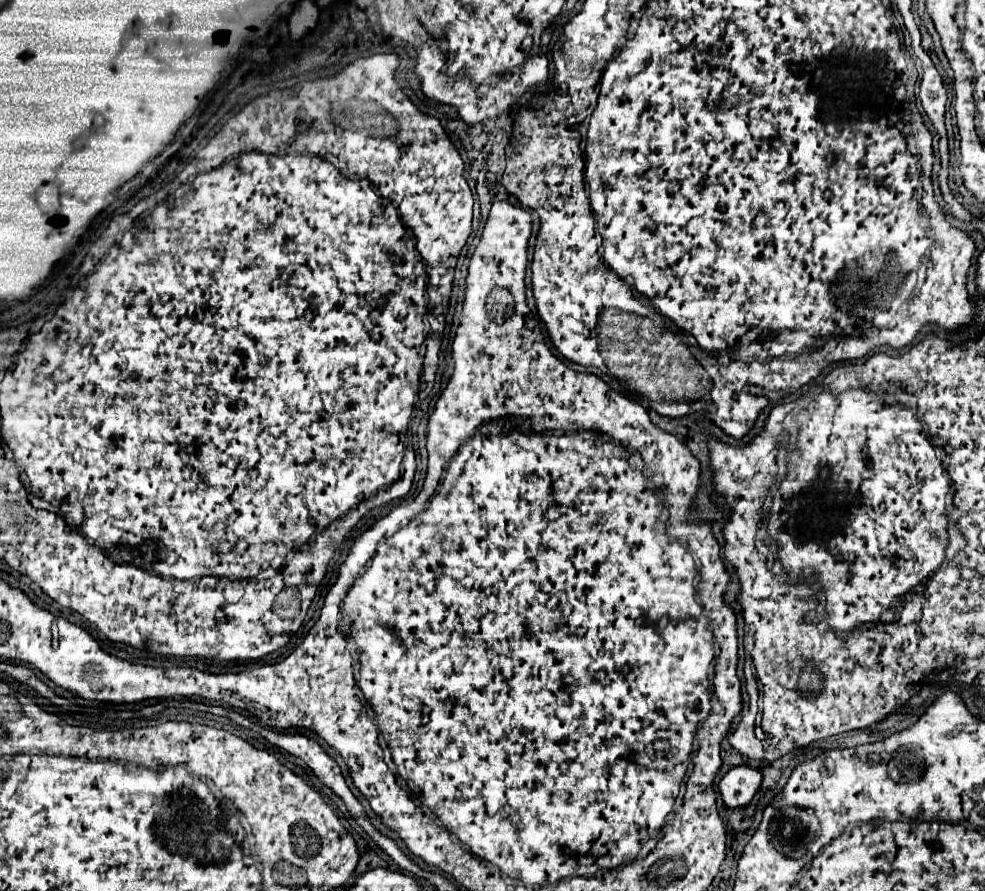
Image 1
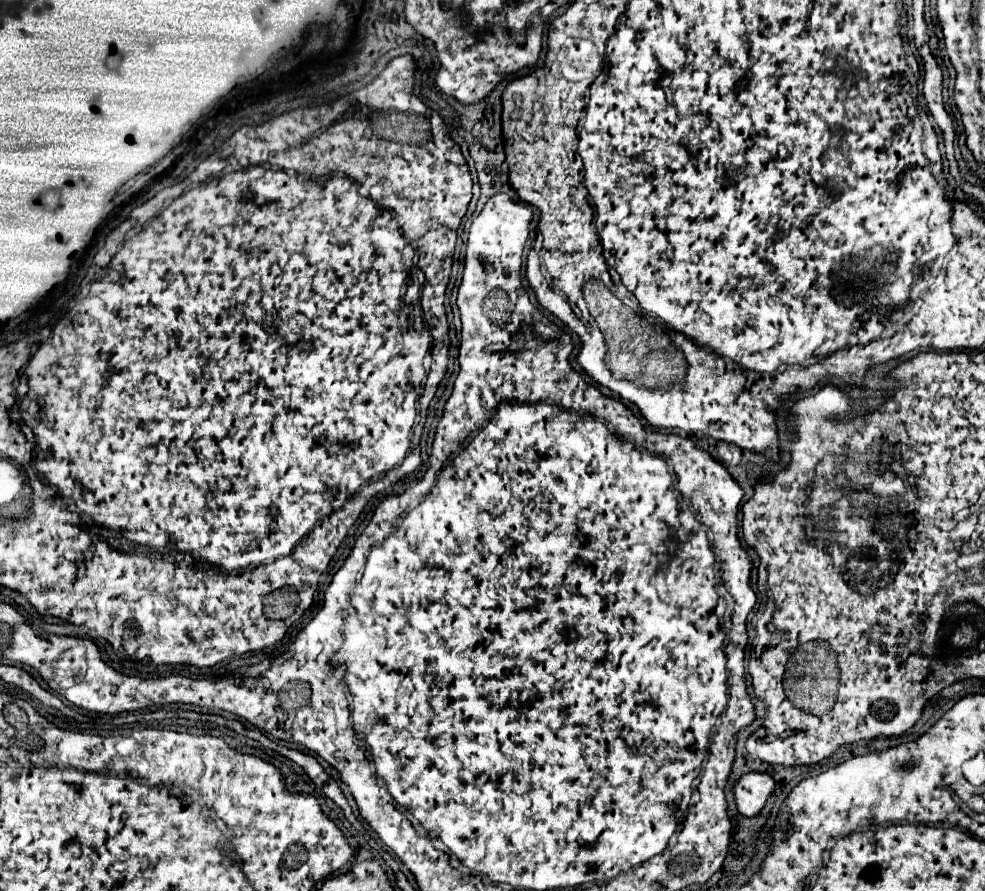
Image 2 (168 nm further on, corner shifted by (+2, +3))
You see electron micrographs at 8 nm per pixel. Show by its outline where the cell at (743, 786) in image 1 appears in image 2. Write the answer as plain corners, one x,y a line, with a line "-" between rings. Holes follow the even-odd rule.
747,772
743,774
735,786
733,786
733,798
737,804
737,810
743,816
757,816
761,808
765,806
767,796
773,792
775,782
765,772

